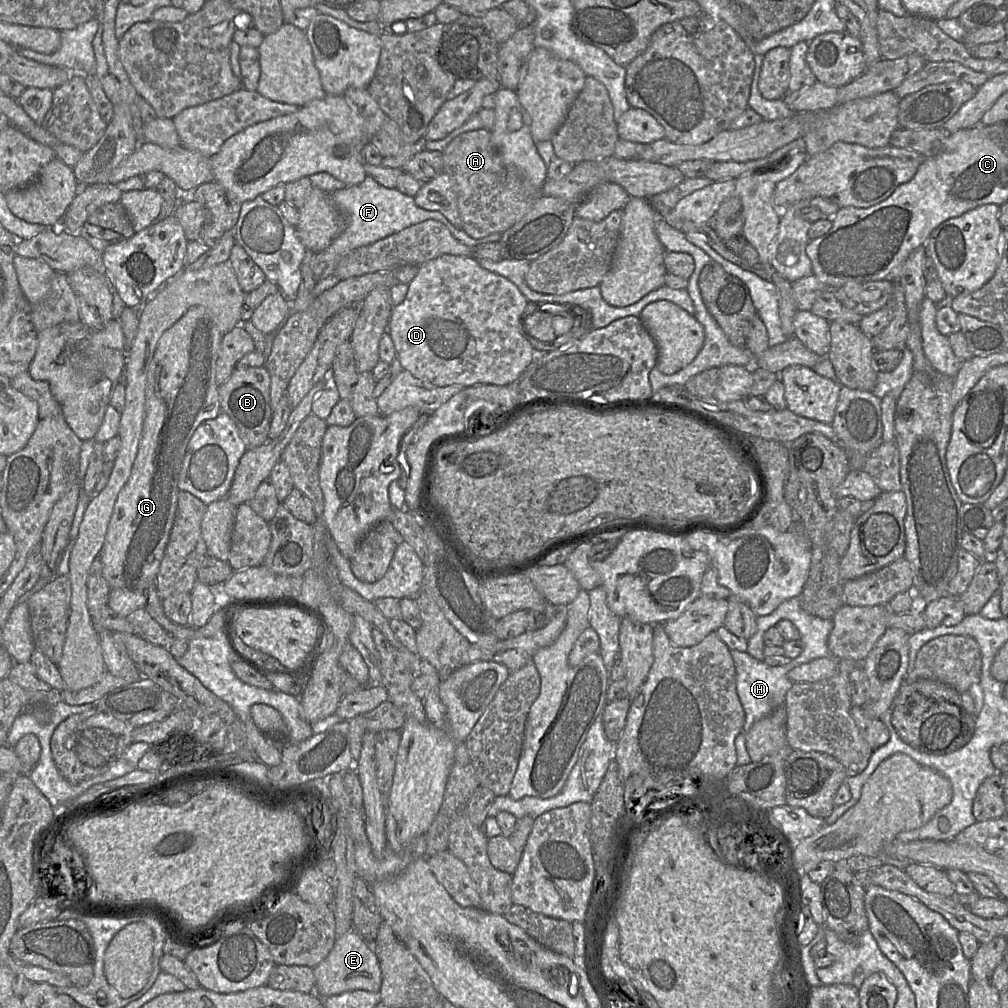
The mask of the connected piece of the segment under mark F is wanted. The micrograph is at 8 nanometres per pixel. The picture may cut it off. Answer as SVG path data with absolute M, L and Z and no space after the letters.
M368 175L359 185L347 186L344 189L335 190L329 195L336 207L344 214L347 225L344 231L325 250L317 251L317 253L324 251L323 262L325 262L325 269L321 274L322 278L333 276L339 260L351 250L373 244L409 226L429 219L443 223L457 240L469 247L499 242L502 235L501 233L492 233L484 238L472 238L463 229L456 228L440 212L428 211L418 207L414 197L405 195L396 188L387 188Z

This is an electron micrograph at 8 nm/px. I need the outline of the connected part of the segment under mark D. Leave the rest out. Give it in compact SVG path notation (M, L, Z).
M445 254L419 266L417 275L408 284L404 300L400 304L393 306L391 310L387 331L394 343L396 358L401 367L424 382L439 387L450 385L470 387L478 384L508 385L520 377L537 355L523 331L523 312L527 302L527 298L515 284L501 275L486 270L475 258Z

